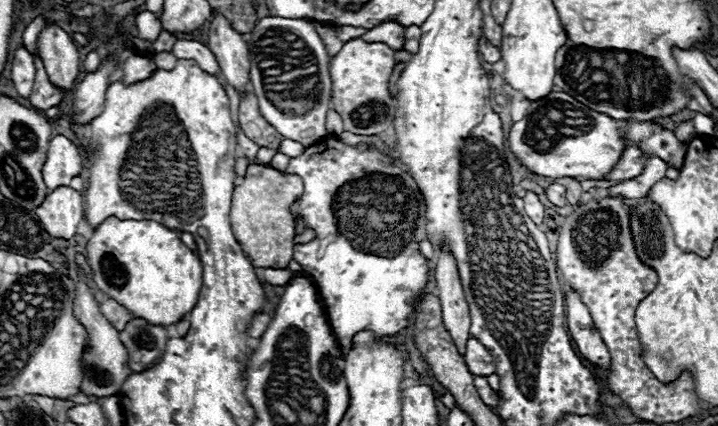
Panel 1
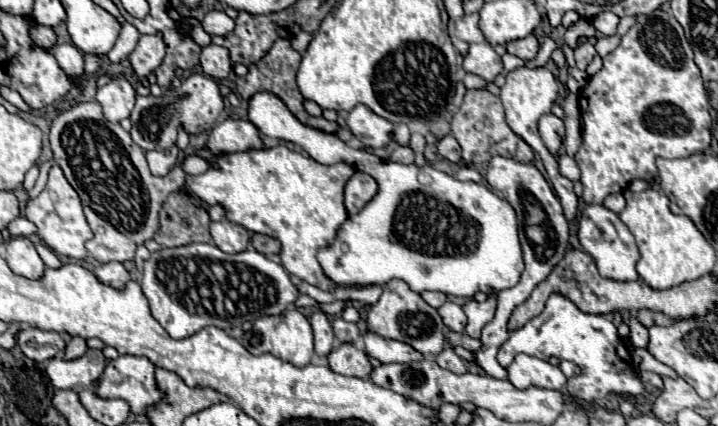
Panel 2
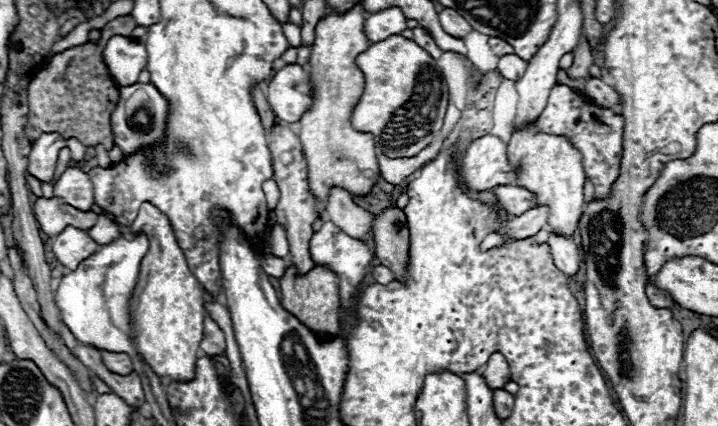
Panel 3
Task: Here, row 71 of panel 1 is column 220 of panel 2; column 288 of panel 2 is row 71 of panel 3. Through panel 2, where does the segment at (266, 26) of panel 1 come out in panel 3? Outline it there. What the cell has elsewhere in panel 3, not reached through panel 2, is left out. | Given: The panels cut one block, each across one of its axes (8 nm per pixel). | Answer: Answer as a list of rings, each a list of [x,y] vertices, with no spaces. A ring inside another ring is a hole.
[[[288,64],[270,80],[270,106],[284,122],[298,122],[310,108],[310,84],[302,66]]]

